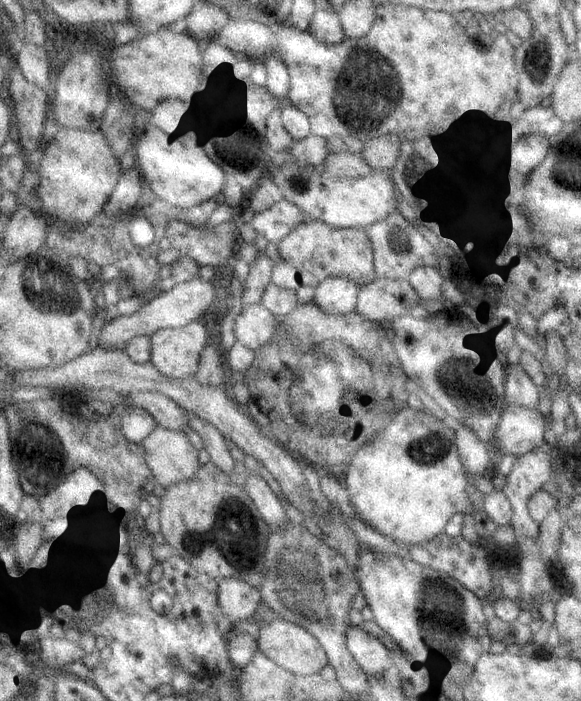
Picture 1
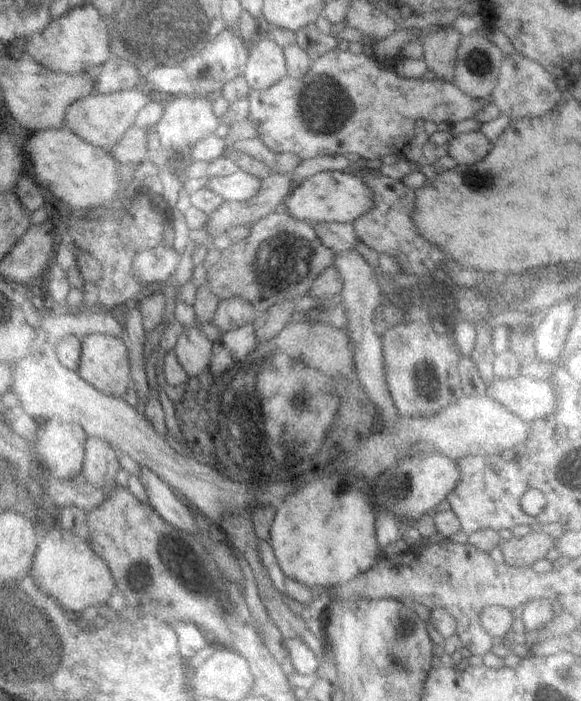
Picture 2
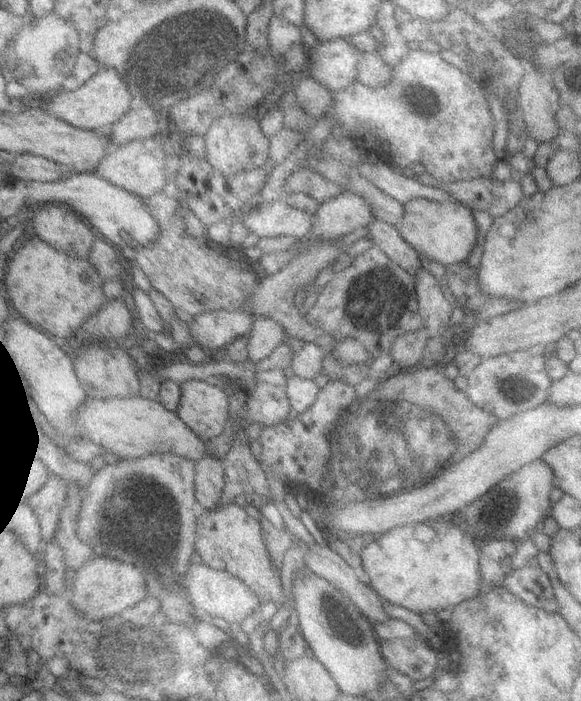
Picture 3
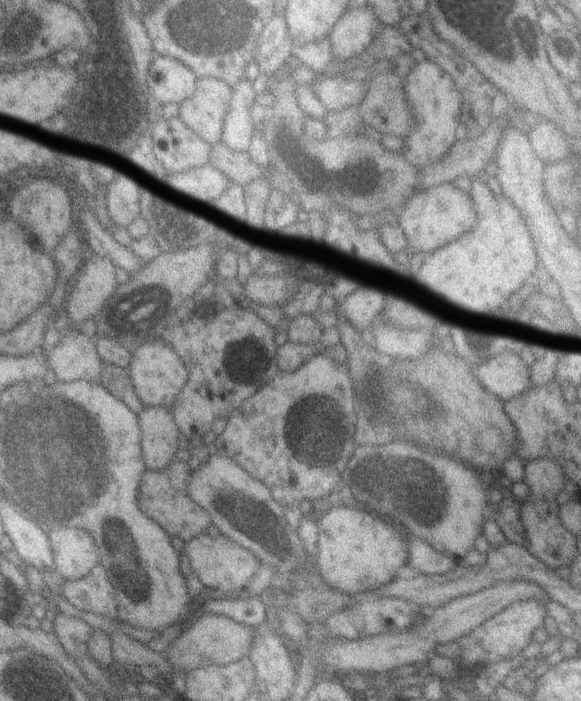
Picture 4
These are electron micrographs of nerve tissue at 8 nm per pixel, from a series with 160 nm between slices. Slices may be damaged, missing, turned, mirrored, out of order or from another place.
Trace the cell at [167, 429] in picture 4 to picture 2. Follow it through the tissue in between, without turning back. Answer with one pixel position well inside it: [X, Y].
[99, 465]

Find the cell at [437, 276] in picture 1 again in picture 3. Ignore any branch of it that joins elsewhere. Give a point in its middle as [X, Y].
[382, 234]

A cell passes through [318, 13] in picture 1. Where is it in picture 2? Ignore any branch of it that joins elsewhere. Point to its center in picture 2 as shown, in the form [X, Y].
[264, 66]

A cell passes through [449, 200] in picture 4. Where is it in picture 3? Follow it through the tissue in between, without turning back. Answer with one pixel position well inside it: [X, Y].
[446, 233]

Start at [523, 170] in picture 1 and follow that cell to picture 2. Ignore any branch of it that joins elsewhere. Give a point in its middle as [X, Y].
[468, 147]

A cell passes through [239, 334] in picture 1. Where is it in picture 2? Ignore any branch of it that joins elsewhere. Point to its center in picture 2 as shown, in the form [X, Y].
[192, 350]

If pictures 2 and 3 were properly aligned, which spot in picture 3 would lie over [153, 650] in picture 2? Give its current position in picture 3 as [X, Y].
[266, 654]

